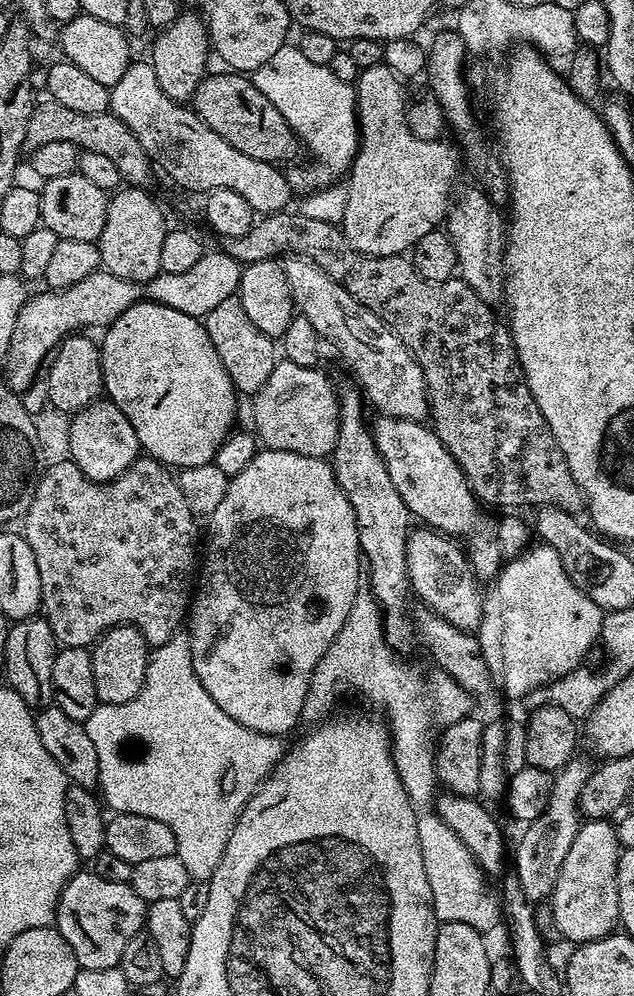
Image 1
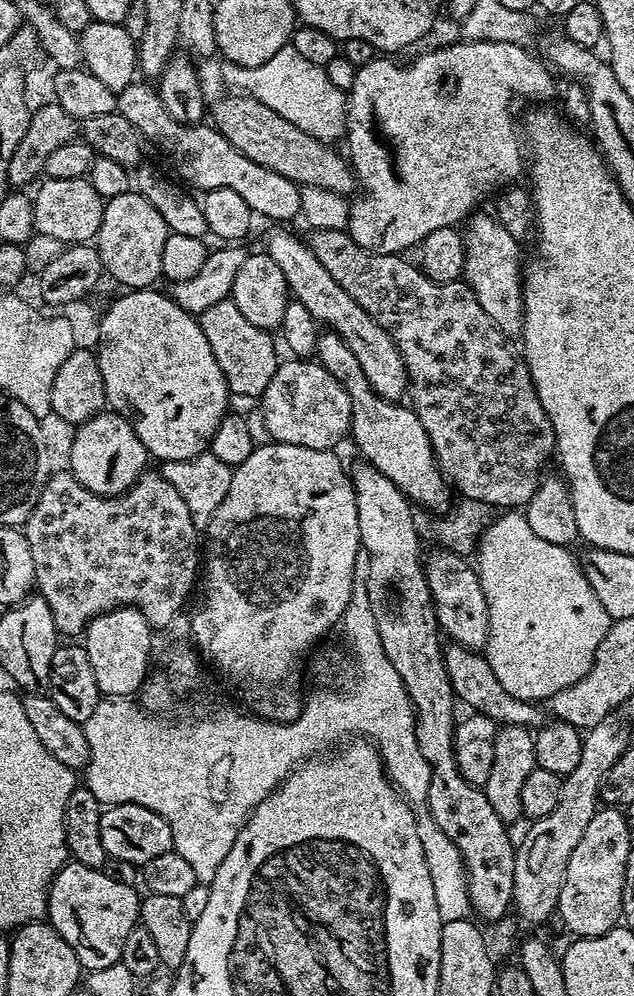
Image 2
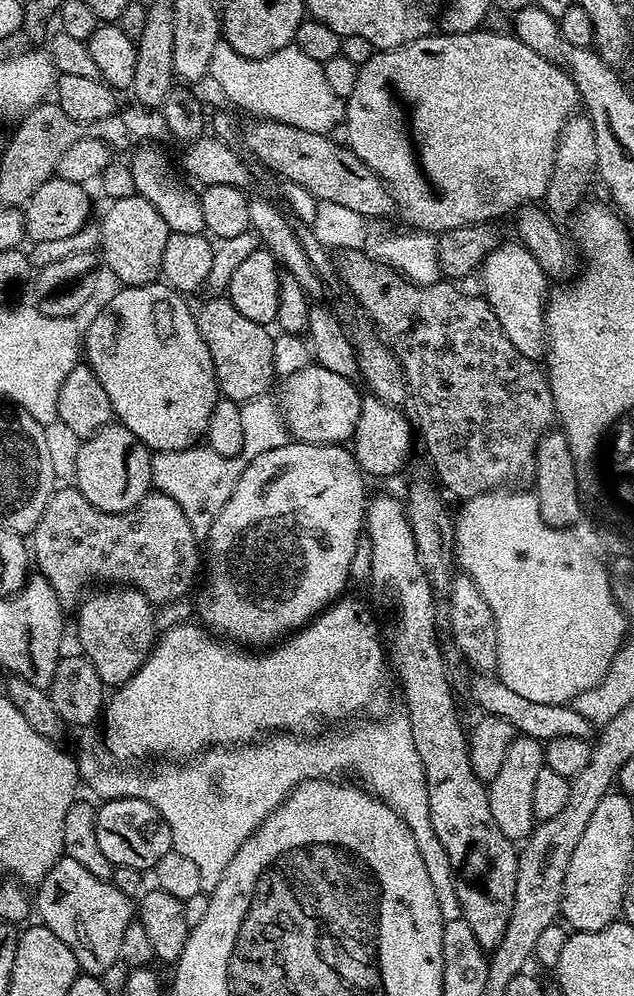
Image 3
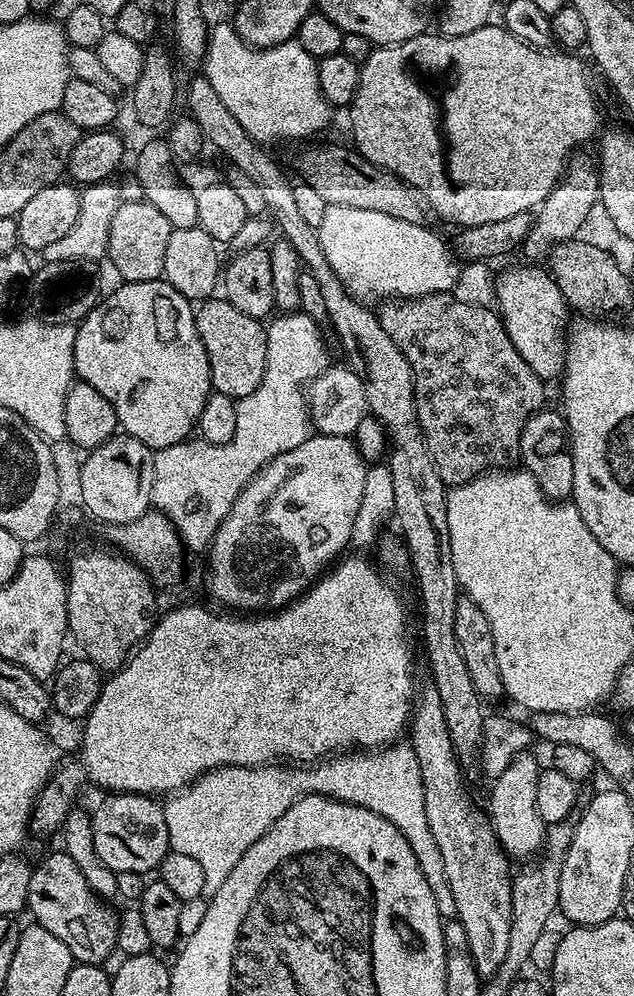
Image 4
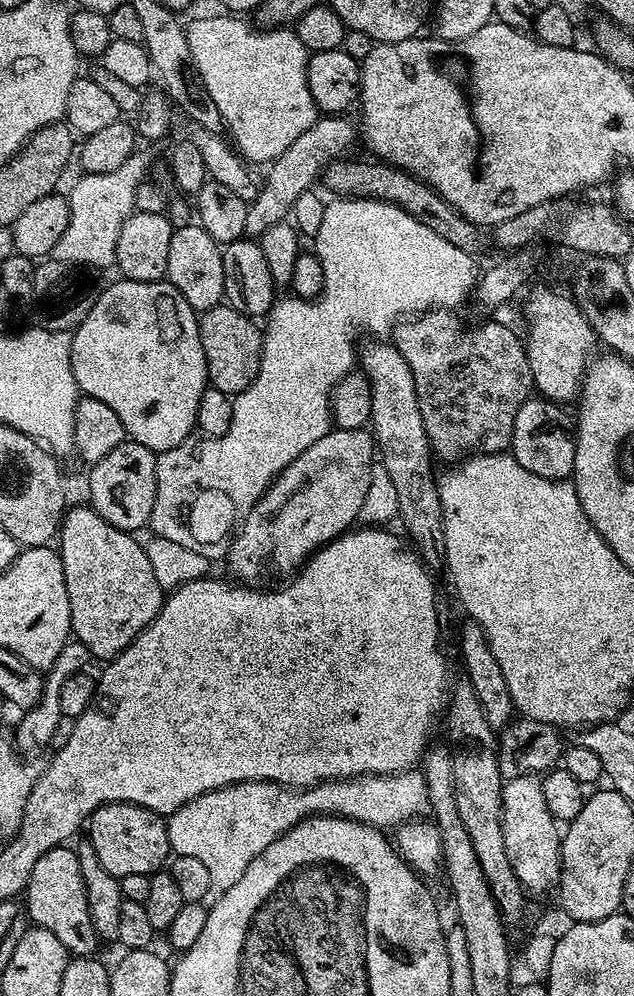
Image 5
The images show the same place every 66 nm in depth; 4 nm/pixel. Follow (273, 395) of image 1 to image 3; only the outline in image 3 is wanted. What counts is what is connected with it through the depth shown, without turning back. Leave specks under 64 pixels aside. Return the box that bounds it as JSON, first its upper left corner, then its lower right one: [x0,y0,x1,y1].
[278,362,362,444]

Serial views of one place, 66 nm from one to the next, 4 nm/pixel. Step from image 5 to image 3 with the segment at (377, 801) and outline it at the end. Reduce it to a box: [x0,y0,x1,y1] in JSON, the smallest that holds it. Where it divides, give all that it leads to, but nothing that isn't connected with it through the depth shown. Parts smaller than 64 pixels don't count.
[78,715,462,921]

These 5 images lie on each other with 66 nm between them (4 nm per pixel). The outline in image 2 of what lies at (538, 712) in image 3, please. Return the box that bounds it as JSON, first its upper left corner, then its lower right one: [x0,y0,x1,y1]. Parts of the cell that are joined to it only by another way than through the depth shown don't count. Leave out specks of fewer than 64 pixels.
[444,643,546,730]

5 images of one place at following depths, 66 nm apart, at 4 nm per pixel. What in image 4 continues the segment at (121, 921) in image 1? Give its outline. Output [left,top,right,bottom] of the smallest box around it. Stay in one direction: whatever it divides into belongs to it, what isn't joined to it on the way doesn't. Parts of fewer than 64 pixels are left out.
[27,850,118,965]

